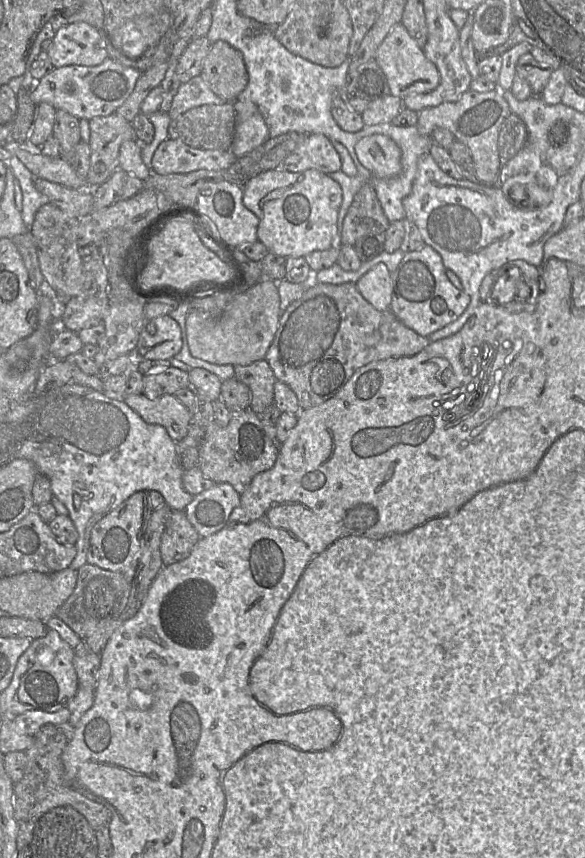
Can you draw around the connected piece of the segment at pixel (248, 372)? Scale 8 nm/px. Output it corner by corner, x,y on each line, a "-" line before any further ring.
265,359
249,365
233,365
234,377
247,385
251,391
249,409
262,414
274,404
274,384
276,377

